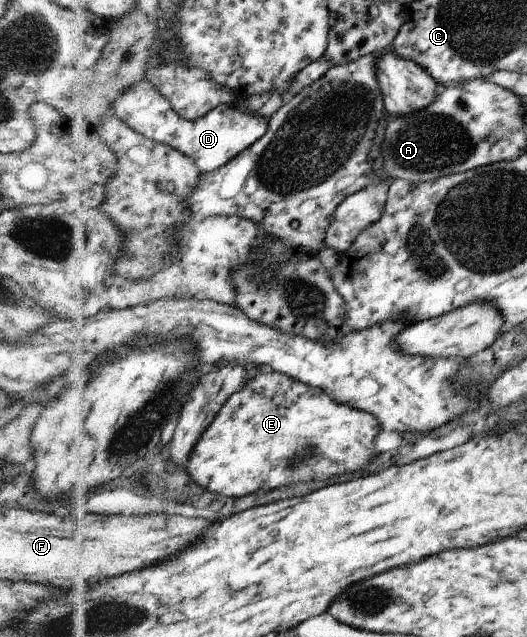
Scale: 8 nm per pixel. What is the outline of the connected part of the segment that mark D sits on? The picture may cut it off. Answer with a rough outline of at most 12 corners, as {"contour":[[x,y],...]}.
{"contour":[[148,79],[116,99],[141,135],[215,172],[252,147],[271,117],[221,104],[196,120]]}

